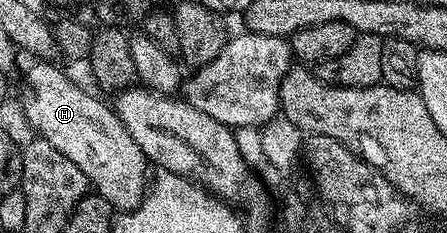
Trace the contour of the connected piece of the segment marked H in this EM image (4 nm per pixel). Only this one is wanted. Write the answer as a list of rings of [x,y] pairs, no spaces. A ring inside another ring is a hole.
[[[34,62],[30,73],[26,76],[26,84],[30,87],[30,93],[26,96],[26,120],[35,128],[41,139],[52,142],[64,158],[76,162],[80,170],[84,170],[89,187],[97,195],[104,197],[106,201],[119,213],[131,212],[145,198],[148,191],[148,176],[146,180],[146,168],[148,161],[140,146],[128,134],[128,130],[120,122],[117,112],[109,103],[97,100],[90,92],[84,92],[74,80],[64,76],[54,62]]]

